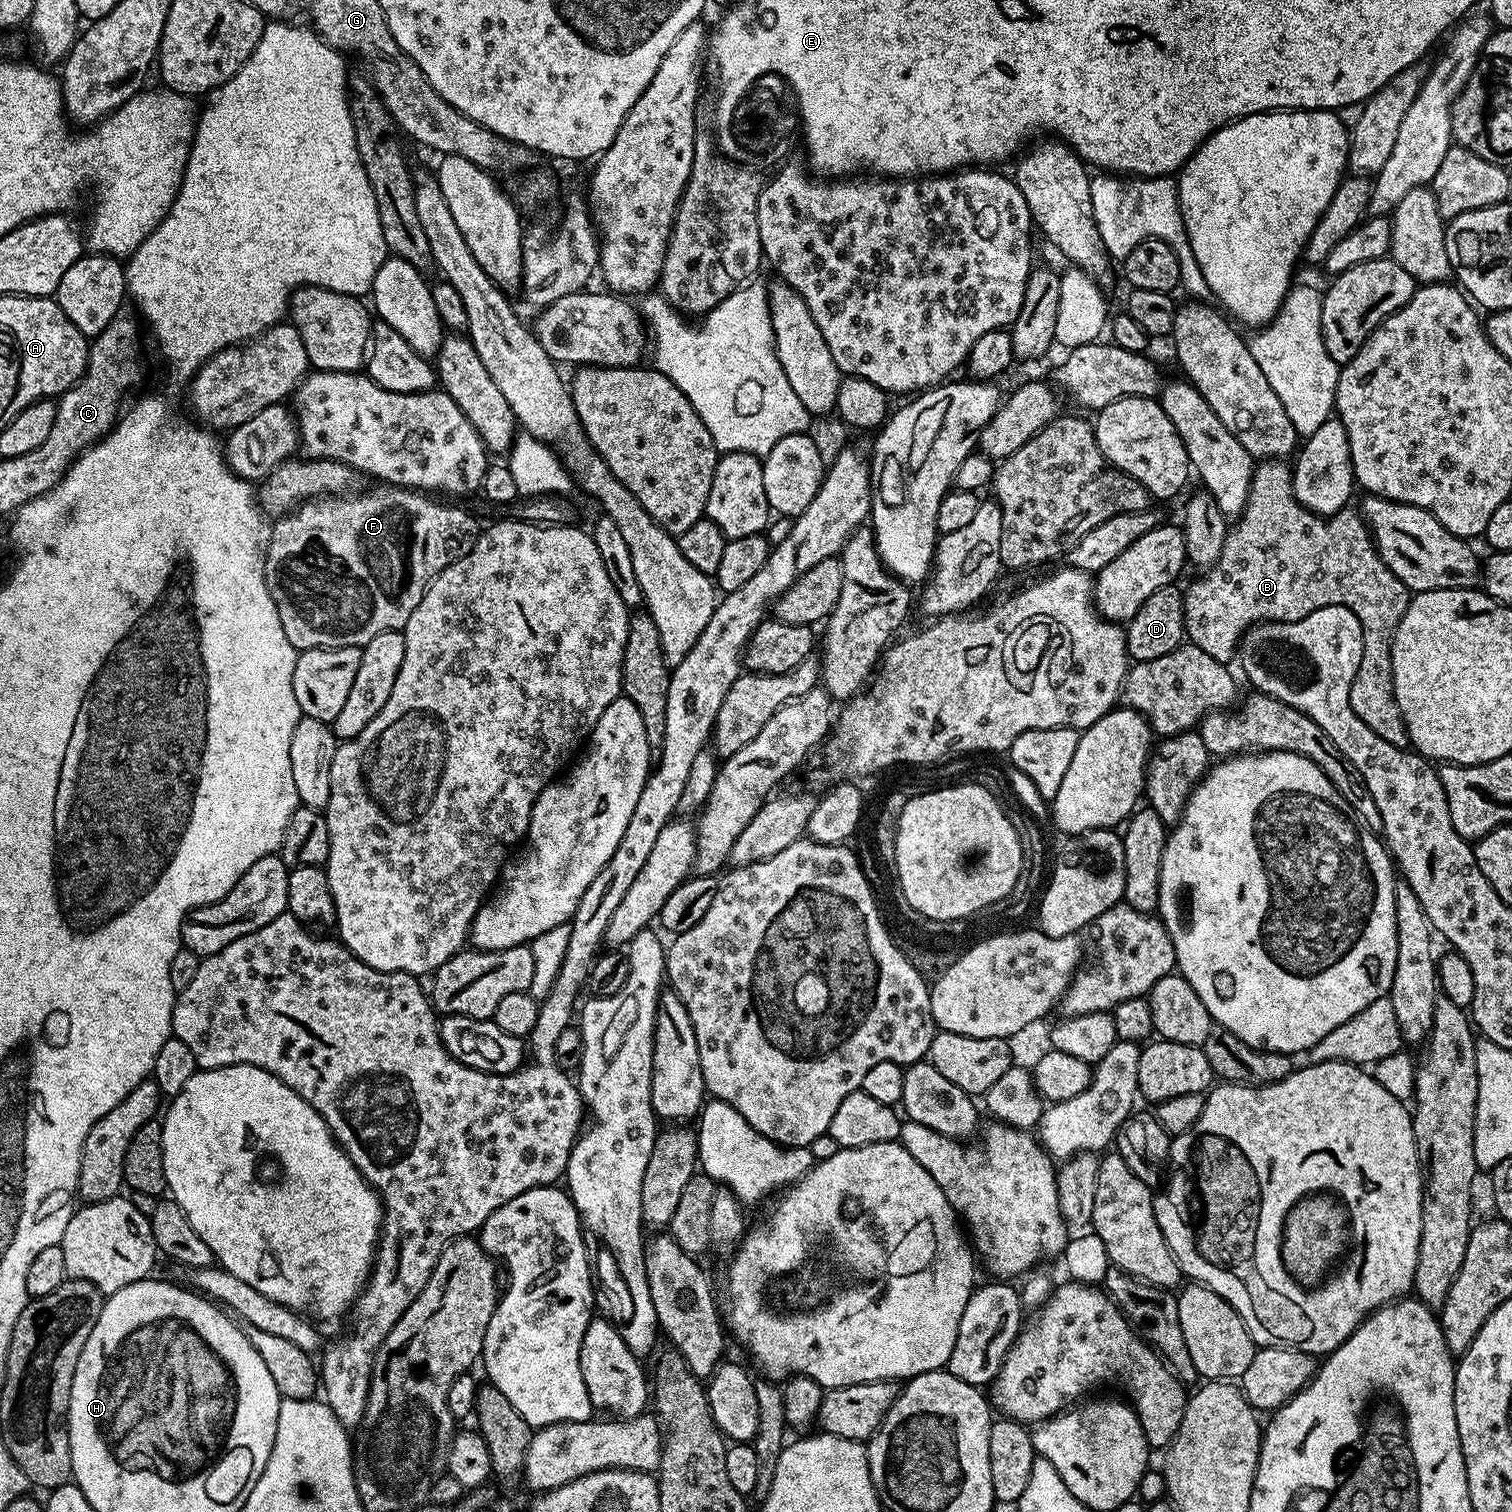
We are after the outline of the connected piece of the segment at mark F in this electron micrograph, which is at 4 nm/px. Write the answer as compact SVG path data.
M376 487L361 496L305 502L271 525L264 585L270 590L270 598L274 598L274 606L278 606L278 622L282 622L286 638L290 638L297 650L360 648L368 644L374 634L403 629L433 578L446 570L446 566L468 556L481 534L482 524L462 508L438 504L434 501L437 499L416 490Z

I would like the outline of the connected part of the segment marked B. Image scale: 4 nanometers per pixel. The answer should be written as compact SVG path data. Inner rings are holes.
M1283 459L1262 460L1253 467L1248 501L1238 519L1229 527L1220 561L1184 592L1187 639L1206 650L1210 658L1228 662L1231 656L1233 659L1244 633L1255 624L1267 624L1270 620L1294 622L1322 606L1346 606L1358 614L1364 639L1362 662L1350 686L1350 706L1354 706L1354 714L1358 714L1358 718L1362 718L1378 738L1386 738L1386 742L1399 748L1408 748L1406 722L1400 717L1398 698L1394 698L1392 665L1392 639L1398 622L1402 622L1406 614L1410 599L1408 587L1388 569L1386 562L1382 562L1363 515L1357 509L1355 512L1355 507L1343 508L1329 517L1316 515L1298 502L1292 485L1292 468L1284 464L1287 463Z

